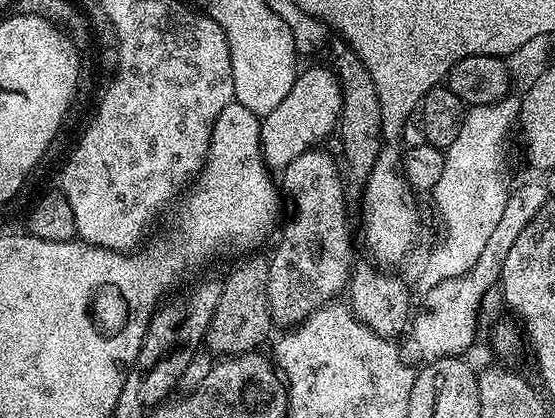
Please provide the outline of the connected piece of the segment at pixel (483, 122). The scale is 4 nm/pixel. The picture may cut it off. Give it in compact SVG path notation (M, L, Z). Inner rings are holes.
M511 92L498 102L467 109L455 142L443 153L444 172L440 172L440 180L436 180L432 191L442 221L442 239L435 244L418 274L419 291L436 288L436 284L444 284L444 280L452 280L454 276L464 276L476 264L480 252L484 252L484 244L488 244L492 232L496 232L508 193L506 137L510 129L515 129L521 107L521 97Z

